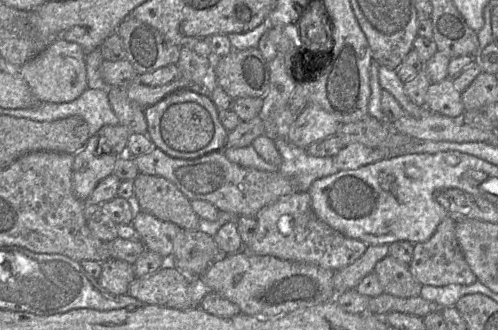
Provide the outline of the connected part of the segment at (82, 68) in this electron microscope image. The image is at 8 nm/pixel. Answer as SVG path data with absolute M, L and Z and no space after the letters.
M53 42L20 68L20 74L33 95L42 103L66 103L77 99L87 89L86 52L75 42Z

